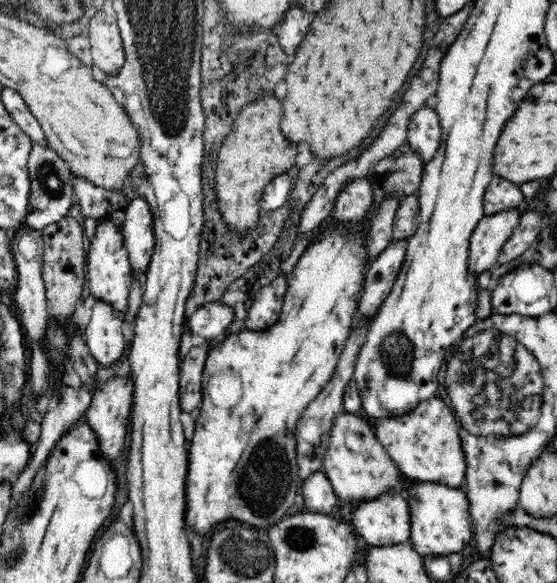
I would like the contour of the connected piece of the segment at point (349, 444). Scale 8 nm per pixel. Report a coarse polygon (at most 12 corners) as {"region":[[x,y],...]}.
{"region":[[332,418],[321,471],[337,498],[368,502],[404,490],[374,430]]}

